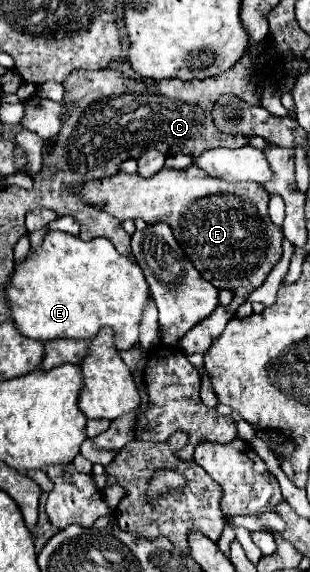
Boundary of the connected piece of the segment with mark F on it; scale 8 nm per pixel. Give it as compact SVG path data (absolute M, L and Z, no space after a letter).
M163 167L153 177L115 173L113 177L85 181L73 191L85 205L89 203L119 221L143 217L147 223L167 223L201 277L217 289L233 291L231 305L235 309L247 301L251 291L263 285L283 255L283 233L269 219L269 193L259 183L213 179L199 167L187 167L183 171Z

